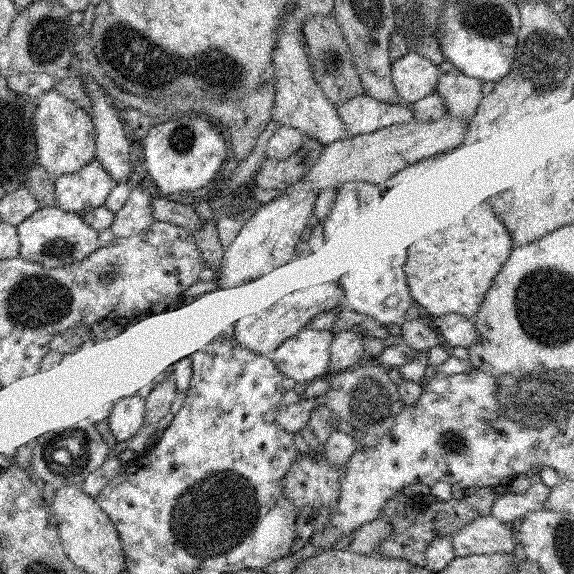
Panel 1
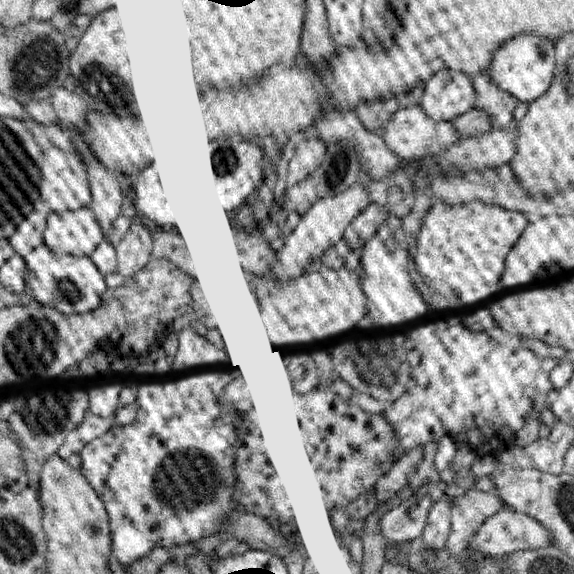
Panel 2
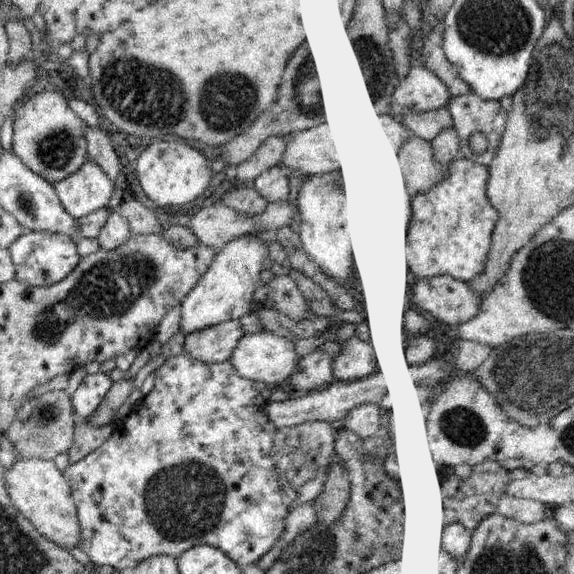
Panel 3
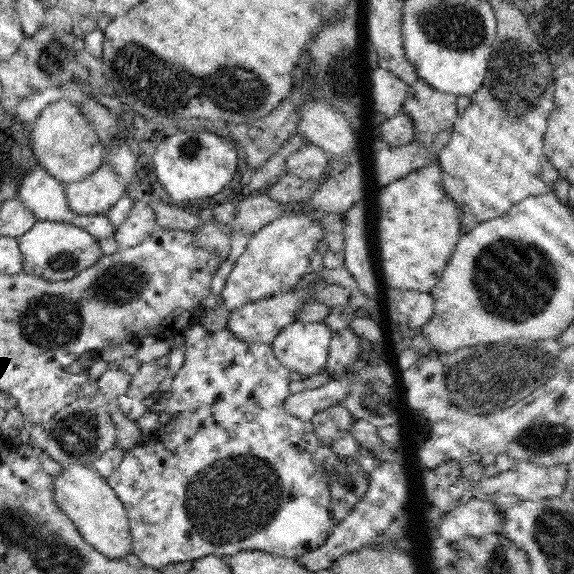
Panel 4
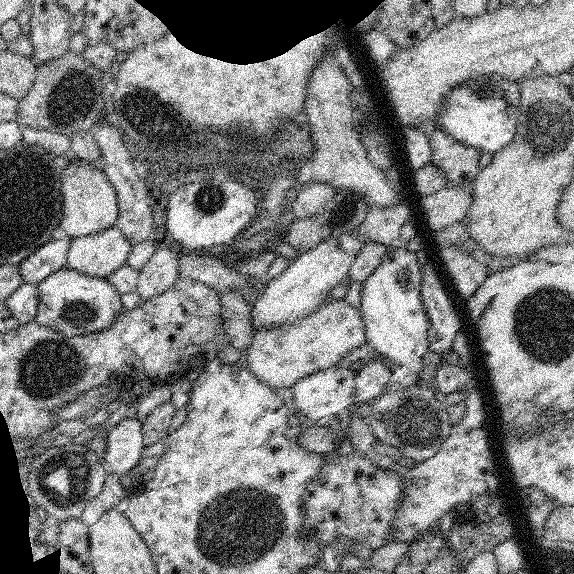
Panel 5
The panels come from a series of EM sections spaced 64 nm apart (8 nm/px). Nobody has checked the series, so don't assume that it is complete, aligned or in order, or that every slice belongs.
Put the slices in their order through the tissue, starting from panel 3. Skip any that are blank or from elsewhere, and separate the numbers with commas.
3, 4, 1, 5, 2

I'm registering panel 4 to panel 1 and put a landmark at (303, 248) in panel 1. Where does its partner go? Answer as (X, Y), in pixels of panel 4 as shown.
(322, 257)

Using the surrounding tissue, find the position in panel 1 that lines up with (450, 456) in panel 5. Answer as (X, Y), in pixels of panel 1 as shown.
(401, 433)

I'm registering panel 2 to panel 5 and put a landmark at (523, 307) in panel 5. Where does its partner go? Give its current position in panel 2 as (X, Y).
(531, 274)

